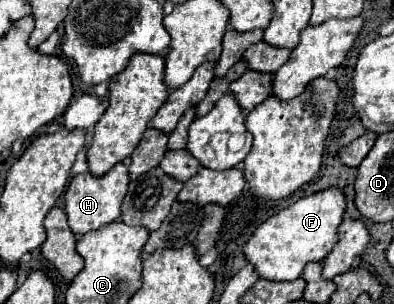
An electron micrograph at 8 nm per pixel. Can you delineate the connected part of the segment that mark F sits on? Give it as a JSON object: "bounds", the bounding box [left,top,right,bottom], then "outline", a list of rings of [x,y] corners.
{"bounds":[245,187,347,281],"outline":[[[329,187],[325,191],[307,195],[283,209],[281,213],[269,217],[259,231],[247,241],[245,257],[255,265],[263,279],[273,281],[293,281],[303,273],[303,267],[311,261],[323,261],[327,253],[335,247],[339,235],[339,225],[347,209],[345,193],[339,187]]]}

